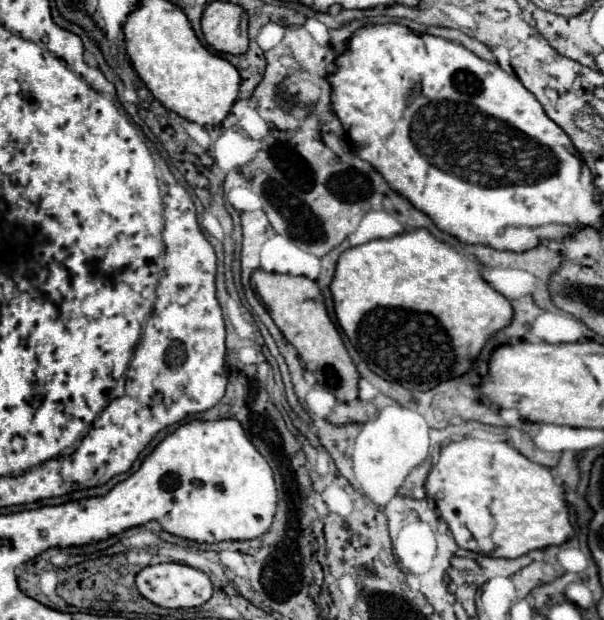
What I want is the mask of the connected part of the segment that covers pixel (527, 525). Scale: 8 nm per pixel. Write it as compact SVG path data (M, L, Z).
M464 438L442 446L438 462L424 482L426 498L434 502L456 544L492 558L520 558L536 548L564 544L572 538L564 488L552 480L546 466L524 458L508 442Z

